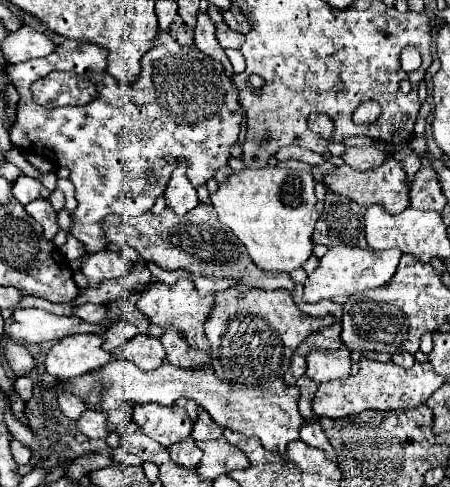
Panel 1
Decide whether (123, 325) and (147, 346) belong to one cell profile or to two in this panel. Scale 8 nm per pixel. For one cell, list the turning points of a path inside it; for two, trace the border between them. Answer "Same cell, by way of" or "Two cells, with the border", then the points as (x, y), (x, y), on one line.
Two cells, with the border (110, 353), (139, 335)

